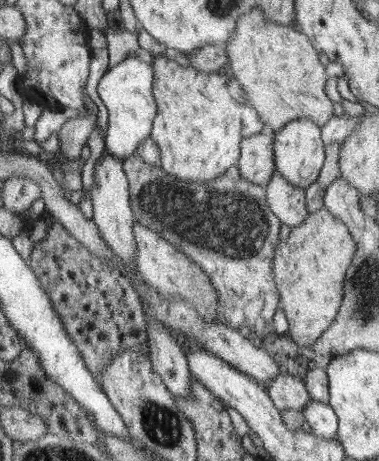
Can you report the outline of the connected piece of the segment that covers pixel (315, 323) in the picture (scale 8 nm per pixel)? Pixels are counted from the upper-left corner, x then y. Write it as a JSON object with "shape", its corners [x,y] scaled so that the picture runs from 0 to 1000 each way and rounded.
{"shape":[[[858,449],[810,471],[807,479],[768,497],[755,523],[739,525],[718,573],[739,664],[763,701],[757,718],[789,753],[828,751],[884,696],[908,646],[913,592],[945,531],[926,503],[887,484]]]}

